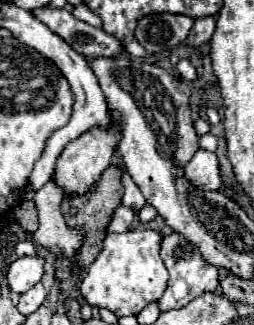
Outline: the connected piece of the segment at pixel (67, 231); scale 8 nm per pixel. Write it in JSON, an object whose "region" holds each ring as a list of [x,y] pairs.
{"region":[[[48,181],[40,191],[36,191],[34,205],[38,211],[40,227],[34,233],[34,239],[44,249],[50,249],[54,257],[64,255],[68,259],[74,259],[74,253],[82,243],[82,235],[80,231],[66,227],[60,203],[62,203],[62,191],[60,187],[56,187],[56,183],[52,185]]]}

